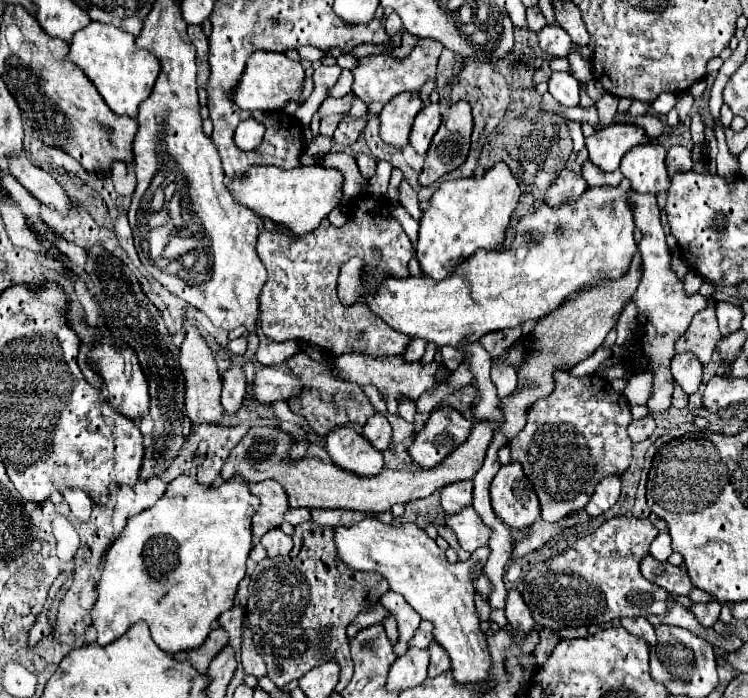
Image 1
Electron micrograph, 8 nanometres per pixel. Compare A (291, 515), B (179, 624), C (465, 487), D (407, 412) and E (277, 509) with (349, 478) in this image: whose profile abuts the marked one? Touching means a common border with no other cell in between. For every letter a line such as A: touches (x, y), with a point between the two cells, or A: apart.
A: touches (299, 507)
B: touches (237, 478)
C: touches (455, 482)
D: apart
E: touches (278, 483)

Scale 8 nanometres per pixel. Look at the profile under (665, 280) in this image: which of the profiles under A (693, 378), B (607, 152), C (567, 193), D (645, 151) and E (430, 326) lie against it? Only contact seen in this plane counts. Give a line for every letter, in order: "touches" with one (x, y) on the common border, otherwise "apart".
A: touches (669, 366)
B: apart
C: apart
D: touches (644, 192)
E: touches (631, 209)

